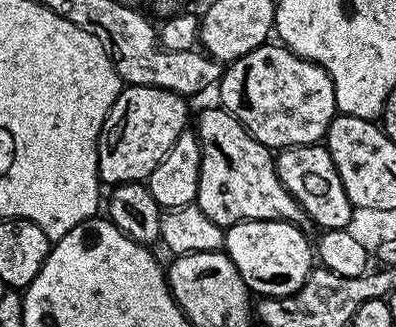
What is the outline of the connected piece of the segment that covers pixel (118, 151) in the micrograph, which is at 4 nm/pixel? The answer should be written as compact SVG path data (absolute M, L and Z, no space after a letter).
M126 85L121 93L116 95L113 100L113 107L105 115L105 123L99 127L97 135L97 176L102 183L106 182L106 187L112 188L118 186L120 182L145 182L151 176L151 172L155 172L155 168L159 168L159 164L167 156L167 152L171 152L171 148L175 144L175 140L179 140L179 136L187 128L185 122L189 118L189 110L185 107L186 99L180 94L164 90L163 88L155 88L154 86L130 86Z

